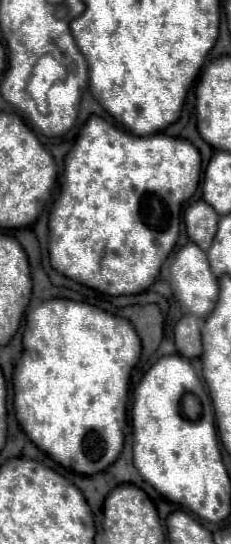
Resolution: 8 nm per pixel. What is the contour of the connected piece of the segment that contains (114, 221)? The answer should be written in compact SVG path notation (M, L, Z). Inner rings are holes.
M91 114L89 120L85 122L81 134L75 141L75 150L67 154L67 160L65 160L65 174L63 174L63 186L61 186L61 192L57 196L57 200L53 202L53 208L51 208L51 216L49 216L49 260L51 260L51 266L83 284L83 286L89 286L93 290L101 290L103 294L109 294L109 296L123 296L123 294L139 294L143 290L147 290L155 278L159 276L159 270L161 270L161 264L165 262L165 258L169 256L169 252L173 250L177 238L179 238L179 218L181 218L181 204L193 196L193 192L197 190L197 184L199 184L199 174L201 174L201 156L199 156L199 150L185 138L173 138L164 132L153 134L153 136L133 136L113 124L109 124L107 120L103 120L101 116L95 116Z

